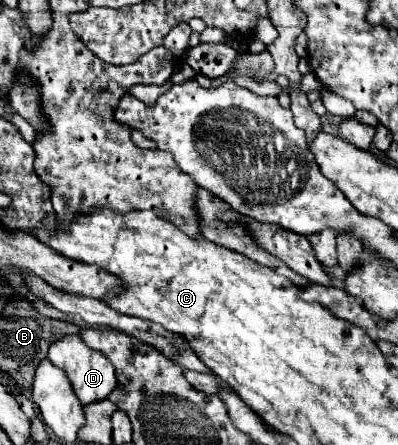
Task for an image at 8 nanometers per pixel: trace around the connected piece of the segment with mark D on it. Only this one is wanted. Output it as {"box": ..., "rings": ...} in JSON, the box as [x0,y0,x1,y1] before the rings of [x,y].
{"box":[48,335,116,405],"rings":[[[78,335],[64,337],[56,343],[52,343],[52,347],[48,351],[48,359],[52,361],[52,365],[56,365],[58,369],[62,369],[66,373],[66,377],[72,383],[72,389],[82,405],[90,405],[94,401],[106,399],[116,389],[116,375],[114,375],[112,363],[108,363],[108,359],[100,351],[86,347]]]}

